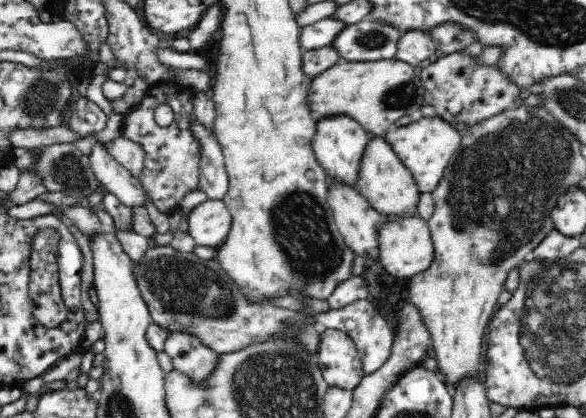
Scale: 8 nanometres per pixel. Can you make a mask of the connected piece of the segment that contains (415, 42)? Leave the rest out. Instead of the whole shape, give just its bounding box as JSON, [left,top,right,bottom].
[396,31,437,66]

